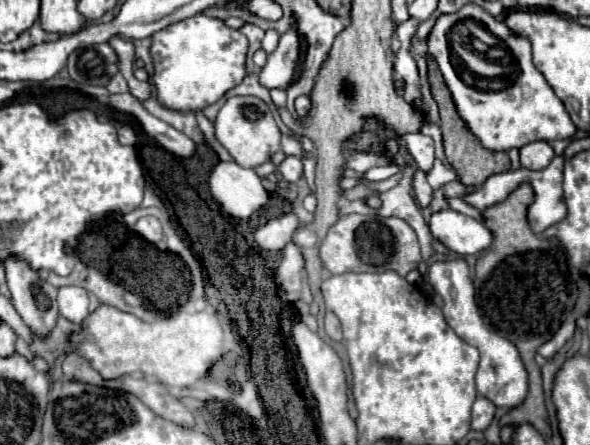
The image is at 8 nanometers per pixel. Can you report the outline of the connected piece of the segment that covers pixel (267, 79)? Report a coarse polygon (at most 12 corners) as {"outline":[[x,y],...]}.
{"outline":[[296,22],[280,36],[258,80],[288,88],[298,62]]}

